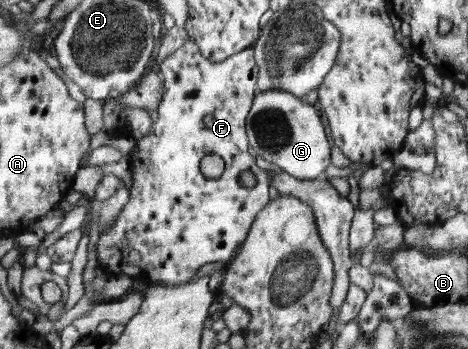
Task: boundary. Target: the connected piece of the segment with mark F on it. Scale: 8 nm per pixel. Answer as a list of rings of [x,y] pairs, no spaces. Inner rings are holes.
[[[189,39],[189,41],[187,41],[183,47],[180,47],[173,55],[170,55],[167,59],[160,62],[160,73],[165,75],[167,91],[157,109],[157,121],[151,124],[148,134],[135,143],[135,146],[128,156],[130,169],[132,171],[132,187],[130,188],[131,201],[123,207],[123,211],[121,211],[121,215],[117,217],[113,229],[111,229],[111,231],[107,229],[105,233],[99,235],[97,257],[98,265],[103,267],[103,269],[112,271],[113,273],[124,274],[142,272],[145,273],[145,277],[152,283],[166,282],[172,285],[184,284],[191,281],[191,279],[197,275],[197,271],[199,271],[203,265],[207,265],[207,263],[223,262],[228,266],[229,263],[235,259],[235,251],[237,251],[237,248],[243,246],[243,243],[245,243],[249,233],[252,231],[253,223],[256,222],[260,212],[270,203],[271,199],[271,195],[269,195],[269,187],[271,185],[269,173],[267,173],[265,169],[259,171],[257,159],[255,156],[251,155],[251,151],[249,151],[249,145],[251,145],[251,143],[248,136],[248,129],[246,128],[249,112],[252,110],[256,95],[259,91],[258,65],[255,59],[255,50],[254,47],[244,49],[232,55],[231,58],[219,63],[205,57],[200,47],[193,39]],[[207,155],[219,155],[223,161],[225,161],[225,170],[219,178],[209,179],[201,173],[201,161],[203,161],[203,157],[207,157]],[[249,170],[253,170],[258,179],[257,187],[253,189],[247,189],[247,187],[241,186],[241,182],[239,182],[239,175],[241,175],[243,171]]]

